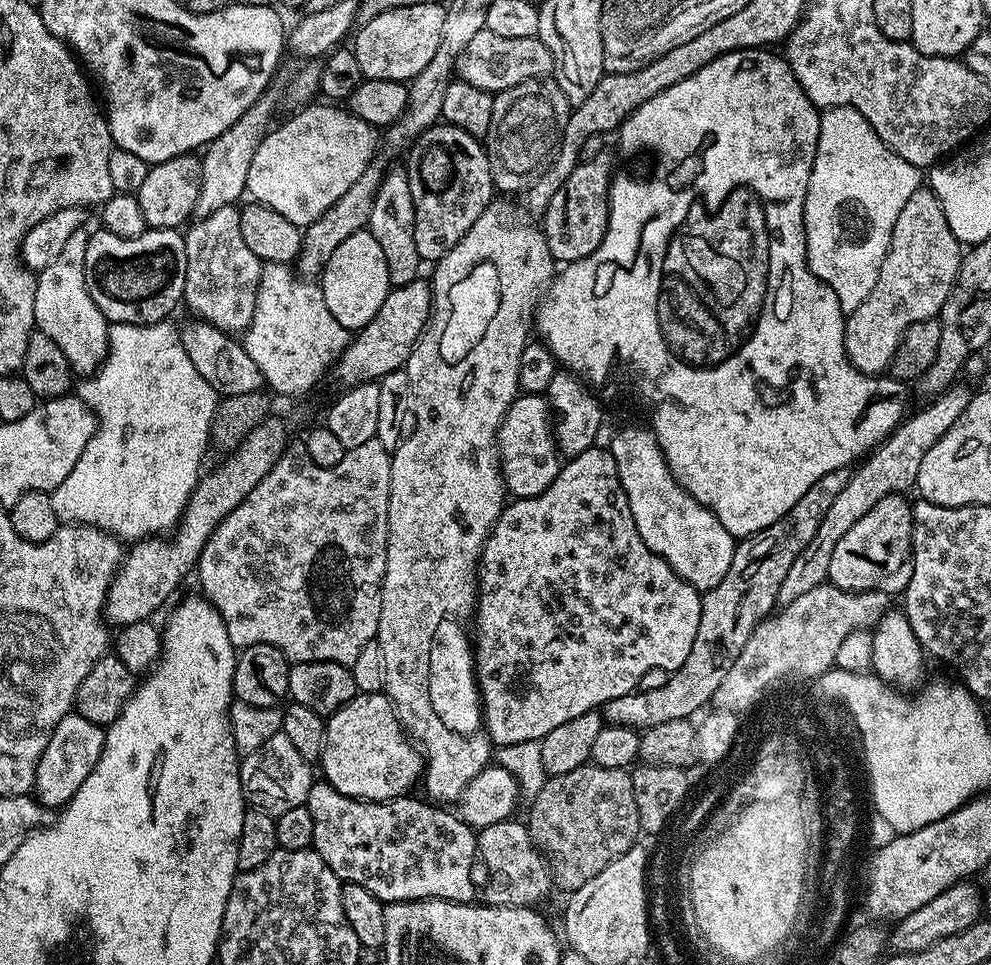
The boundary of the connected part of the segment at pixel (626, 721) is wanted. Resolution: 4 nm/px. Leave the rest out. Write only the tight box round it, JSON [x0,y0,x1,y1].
[602,468,849,730]

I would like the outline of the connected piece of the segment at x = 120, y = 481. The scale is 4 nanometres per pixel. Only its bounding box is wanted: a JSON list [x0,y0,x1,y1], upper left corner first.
[51,322,218,542]

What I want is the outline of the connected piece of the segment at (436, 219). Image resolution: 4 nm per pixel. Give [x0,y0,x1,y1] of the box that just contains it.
[406,122,494,261]

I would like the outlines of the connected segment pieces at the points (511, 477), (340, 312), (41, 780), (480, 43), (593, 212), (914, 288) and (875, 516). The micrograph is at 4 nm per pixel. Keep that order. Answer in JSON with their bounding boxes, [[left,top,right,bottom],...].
[[494,394,562,499],[322,230,392,330],[35,711,105,809],[455,30,552,94],[542,151,614,264],[844,186,962,376],[828,494,912,594]]

